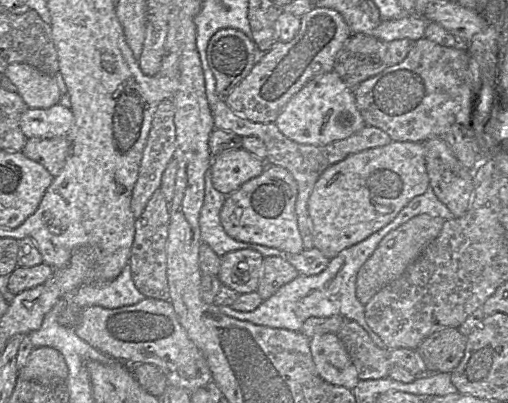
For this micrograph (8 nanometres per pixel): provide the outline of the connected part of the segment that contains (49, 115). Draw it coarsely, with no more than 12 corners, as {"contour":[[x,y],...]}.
{"contour":[[28,108],[20,128],[27,139],[66,137],[71,108]]}

